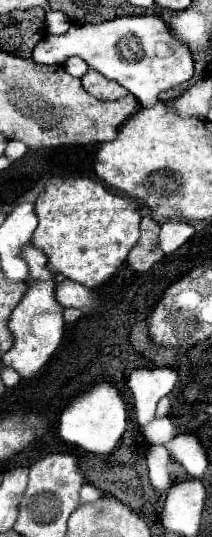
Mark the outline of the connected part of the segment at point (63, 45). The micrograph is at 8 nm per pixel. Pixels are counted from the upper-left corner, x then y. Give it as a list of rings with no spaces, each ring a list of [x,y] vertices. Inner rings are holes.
[[[113,21],[101,25],[73,25],[65,35],[47,35],[33,51],[33,61],[37,63],[57,63],[63,65],[65,59],[79,55],[89,67],[117,81],[129,93],[133,93],[141,105],[153,105],[159,93],[169,91],[193,77],[193,57],[191,51],[173,37],[173,53],[113,53]]]

